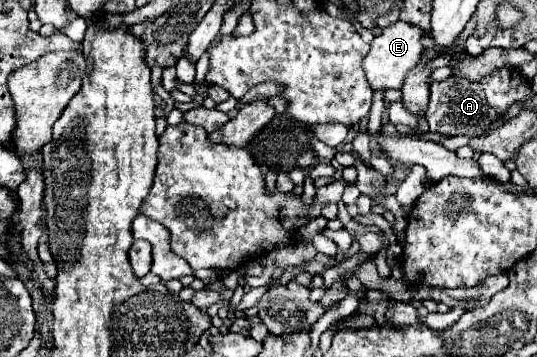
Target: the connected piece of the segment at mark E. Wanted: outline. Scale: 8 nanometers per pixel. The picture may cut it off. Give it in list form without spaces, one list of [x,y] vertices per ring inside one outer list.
[[[398,20],[396,24],[384,28],[384,32],[372,40],[370,52],[362,60],[362,68],[364,68],[366,80],[372,90],[400,90],[402,88],[406,74],[412,68],[416,68],[416,64],[422,56],[422,44],[420,44],[422,34],[424,32],[420,28]]]

